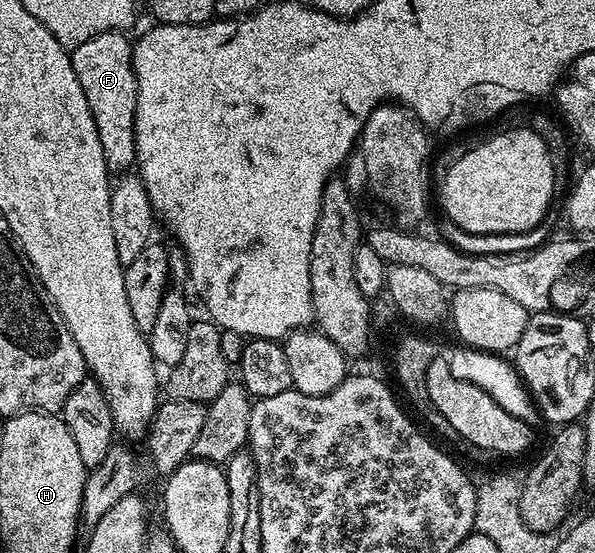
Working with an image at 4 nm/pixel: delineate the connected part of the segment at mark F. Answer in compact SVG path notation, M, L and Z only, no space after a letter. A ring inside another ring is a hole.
M125 31L96 34L96 38L88 38L88 42L76 46L70 52L72 70L76 70L80 90L84 90L84 98L88 98L88 110L92 110L96 134L100 134L104 162L111 173L117 174L125 173L129 169L126 167L135 163L136 150L134 111L138 87L134 81L132 44L129 39L126 41L126 35Z

